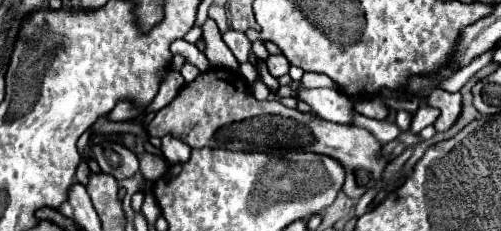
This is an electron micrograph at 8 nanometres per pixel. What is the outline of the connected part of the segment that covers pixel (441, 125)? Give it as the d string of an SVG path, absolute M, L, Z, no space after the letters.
M435 89L427 95L425 105L441 111L437 121L433 123L433 127L437 131L445 131L455 123L455 119L461 113L461 93L449 93L449 91L443 91L443 89Z

